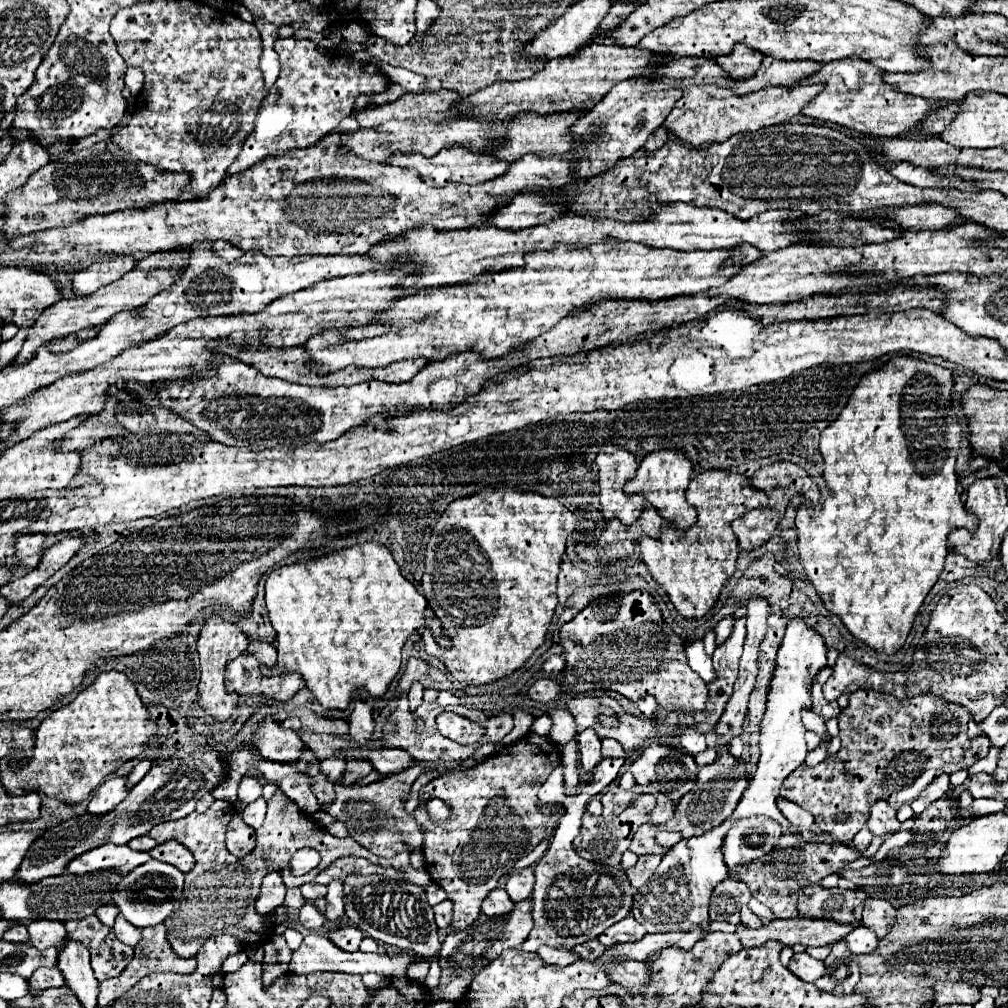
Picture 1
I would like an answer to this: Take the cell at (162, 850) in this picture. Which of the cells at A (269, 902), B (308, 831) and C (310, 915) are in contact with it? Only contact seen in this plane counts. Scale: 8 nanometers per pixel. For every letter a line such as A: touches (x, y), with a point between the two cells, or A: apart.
A: apart
B: touches (176, 841)
C: apart

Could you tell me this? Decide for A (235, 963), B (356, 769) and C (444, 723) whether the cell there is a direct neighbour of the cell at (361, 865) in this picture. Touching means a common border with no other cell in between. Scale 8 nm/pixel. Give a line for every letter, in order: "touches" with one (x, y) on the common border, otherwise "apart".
A: apart
B: apart
C: apart

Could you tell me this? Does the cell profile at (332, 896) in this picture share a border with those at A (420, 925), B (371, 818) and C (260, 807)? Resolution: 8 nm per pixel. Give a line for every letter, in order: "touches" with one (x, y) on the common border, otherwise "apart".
A: touches (344, 899)
B: apart
C: apart

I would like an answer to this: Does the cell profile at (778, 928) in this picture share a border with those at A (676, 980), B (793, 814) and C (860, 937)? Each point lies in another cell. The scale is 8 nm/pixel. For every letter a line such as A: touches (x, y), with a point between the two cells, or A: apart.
A: touches (738, 939)
B: apart
C: touches (849, 931)

